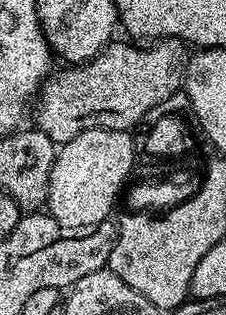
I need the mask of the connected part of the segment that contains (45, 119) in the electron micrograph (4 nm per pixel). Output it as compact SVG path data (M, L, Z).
M162 39L155 45L127 42L112 41L91 62L68 65L65 71L49 74L34 100L35 130L46 133L57 145L95 127L131 132L135 123L143 124L154 105L173 98L175 91L181 90L190 54L184 40Z

